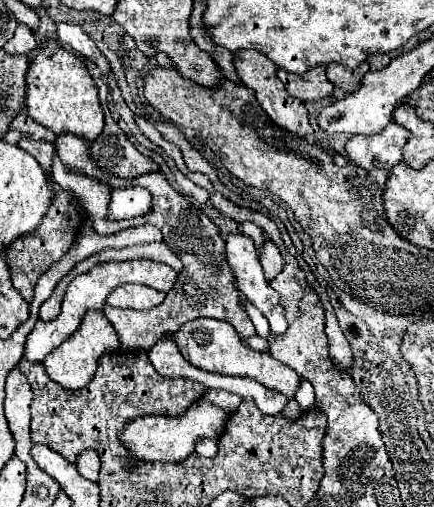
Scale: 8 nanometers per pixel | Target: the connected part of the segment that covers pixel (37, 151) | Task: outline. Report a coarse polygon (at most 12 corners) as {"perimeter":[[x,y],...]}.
{"perimeter":[[24,137],[18,147],[26,149],[50,177],[52,143]]}

